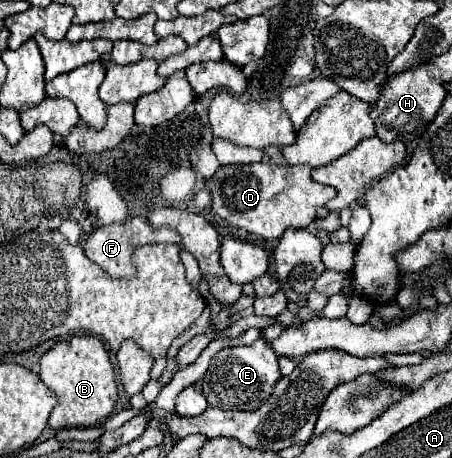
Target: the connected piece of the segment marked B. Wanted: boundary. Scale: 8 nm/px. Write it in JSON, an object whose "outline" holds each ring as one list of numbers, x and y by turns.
{"outline":[[73,336,67,342,55,344,39,360,41,380,57,394,57,406,49,416,49,426,63,428,89,428,99,424,117,402,115,370,103,342,95,336]]}

